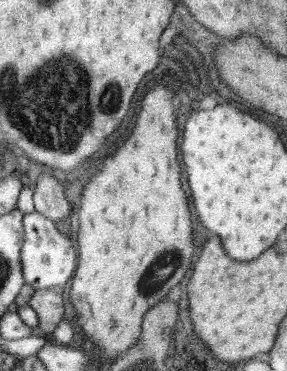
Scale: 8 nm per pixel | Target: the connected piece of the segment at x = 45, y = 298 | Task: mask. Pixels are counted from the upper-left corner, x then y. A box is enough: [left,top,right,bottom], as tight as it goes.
[29,286,66,337]

